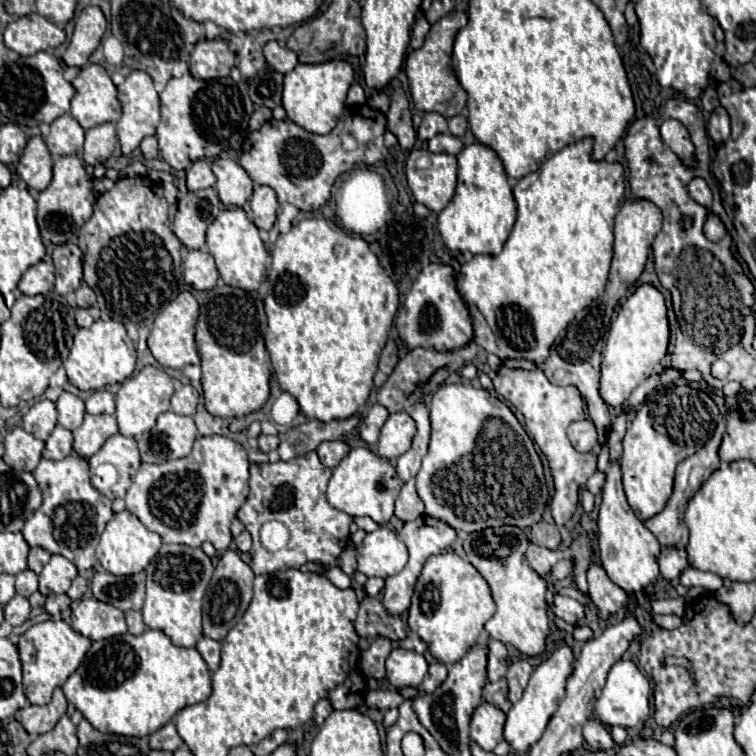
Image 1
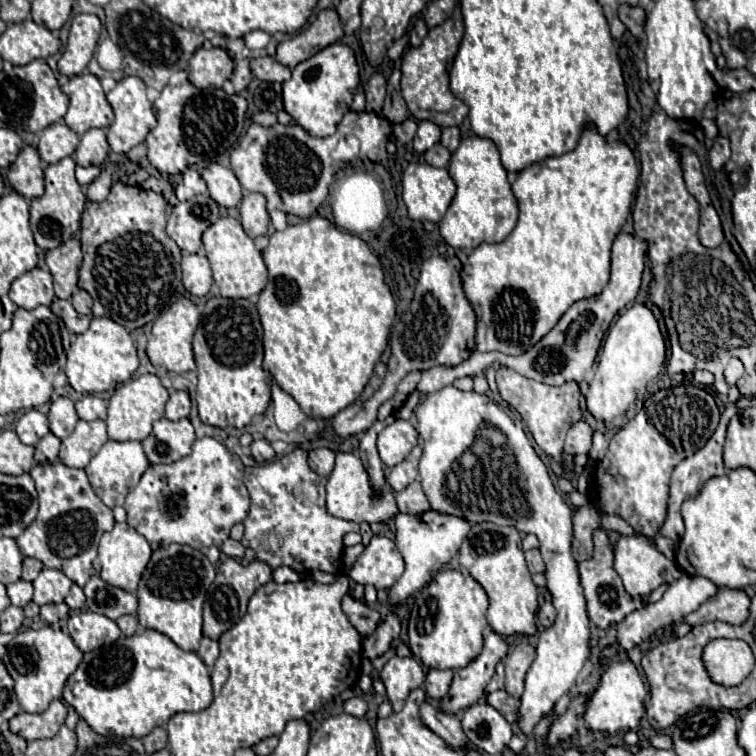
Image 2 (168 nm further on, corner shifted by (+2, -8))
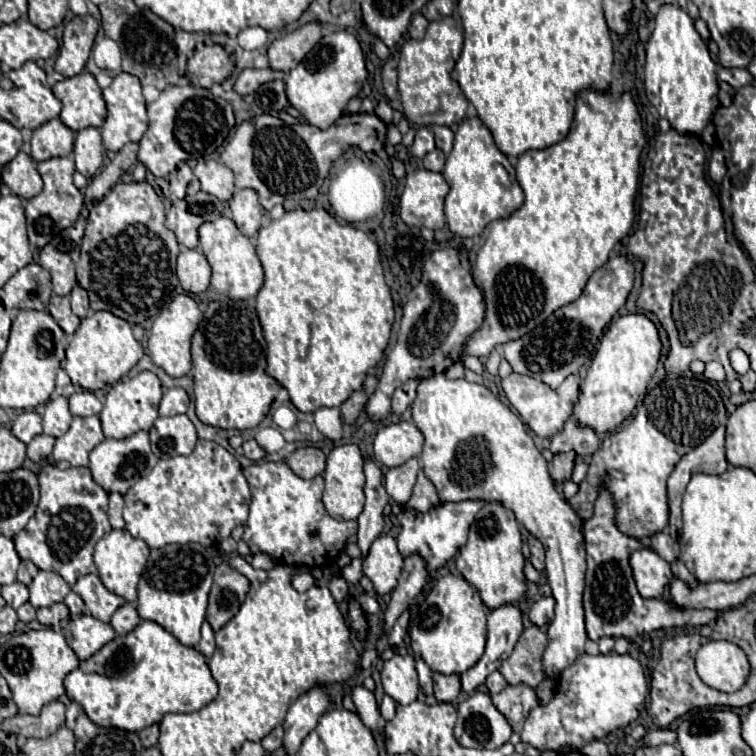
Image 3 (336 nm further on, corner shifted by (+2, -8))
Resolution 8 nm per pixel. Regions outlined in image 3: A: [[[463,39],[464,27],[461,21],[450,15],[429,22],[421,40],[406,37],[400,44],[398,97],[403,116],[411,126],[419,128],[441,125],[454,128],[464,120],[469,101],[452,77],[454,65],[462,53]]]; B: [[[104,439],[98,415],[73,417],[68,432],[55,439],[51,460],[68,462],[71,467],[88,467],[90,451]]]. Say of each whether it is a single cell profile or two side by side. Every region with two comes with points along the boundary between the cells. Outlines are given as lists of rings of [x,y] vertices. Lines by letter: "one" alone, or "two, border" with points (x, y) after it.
A: one
B: one

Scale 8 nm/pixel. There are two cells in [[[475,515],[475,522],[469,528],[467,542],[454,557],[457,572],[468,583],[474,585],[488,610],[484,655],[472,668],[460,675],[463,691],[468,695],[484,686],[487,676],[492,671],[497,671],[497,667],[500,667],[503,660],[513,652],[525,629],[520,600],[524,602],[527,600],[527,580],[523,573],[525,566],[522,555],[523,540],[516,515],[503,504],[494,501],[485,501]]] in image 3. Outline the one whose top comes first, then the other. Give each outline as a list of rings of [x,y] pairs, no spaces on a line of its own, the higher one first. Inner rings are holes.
[[[485,501],[469,528],[466,544],[455,555],[457,572],[480,593],[487,610],[502,604],[522,604],[527,600],[527,580],[523,568],[522,536],[519,522],[512,510],[494,501]]]
[[[502,604],[487,611],[487,641],[484,655],[460,675],[463,691],[468,695],[485,685],[487,676],[513,652],[522,631],[523,613],[520,604]]]

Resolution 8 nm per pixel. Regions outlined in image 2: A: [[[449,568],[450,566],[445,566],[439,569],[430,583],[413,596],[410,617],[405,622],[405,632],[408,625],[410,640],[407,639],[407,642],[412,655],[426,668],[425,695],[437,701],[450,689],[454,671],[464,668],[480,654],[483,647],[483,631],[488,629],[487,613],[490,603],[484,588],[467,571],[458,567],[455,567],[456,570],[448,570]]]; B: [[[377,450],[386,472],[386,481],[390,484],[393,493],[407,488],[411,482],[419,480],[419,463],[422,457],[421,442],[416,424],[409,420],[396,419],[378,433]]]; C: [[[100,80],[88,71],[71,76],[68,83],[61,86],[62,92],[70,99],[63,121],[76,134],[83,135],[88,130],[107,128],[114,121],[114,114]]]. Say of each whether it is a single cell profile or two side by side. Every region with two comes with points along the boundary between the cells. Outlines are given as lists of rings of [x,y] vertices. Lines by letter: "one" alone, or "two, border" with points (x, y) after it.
A: two, border (426, 670), (429, 668), (449, 668), (453, 671)
B: two, border (419, 441), (403, 459), (387, 468)
C: one

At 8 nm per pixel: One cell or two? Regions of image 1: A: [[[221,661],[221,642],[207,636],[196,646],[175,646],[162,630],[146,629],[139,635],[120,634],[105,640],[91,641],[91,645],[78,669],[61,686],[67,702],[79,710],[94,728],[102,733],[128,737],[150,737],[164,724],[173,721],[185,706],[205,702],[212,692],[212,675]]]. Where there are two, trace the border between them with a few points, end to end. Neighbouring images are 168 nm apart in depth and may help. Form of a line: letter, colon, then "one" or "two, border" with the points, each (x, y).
A: two, border (195, 647), (203, 660), (211, 672)

